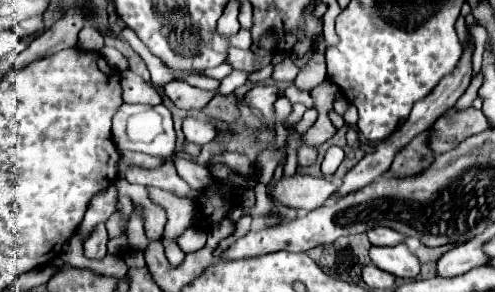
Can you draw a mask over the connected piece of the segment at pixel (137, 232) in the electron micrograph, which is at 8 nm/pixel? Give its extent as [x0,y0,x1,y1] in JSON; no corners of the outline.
[127,208,149,250]

